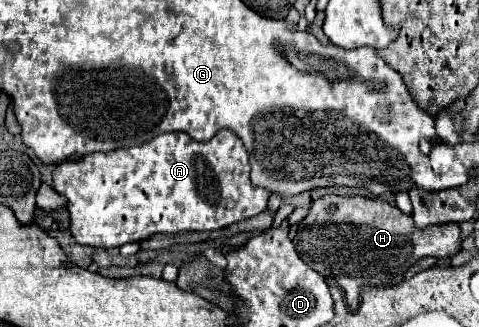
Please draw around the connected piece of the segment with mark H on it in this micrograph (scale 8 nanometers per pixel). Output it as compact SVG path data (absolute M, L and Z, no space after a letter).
M323 195L311 205L309 215L297 225L295 249L305 263L327 277L327 283L343 285L347 277L343 273L361 271L355 279L363 279L377 287L387 287L405 279L409 267L421 259L421 251L429 251L427 257L453 257L463 247L461 229L457 223L419 229L411 221L411 215L401 213L397 207L379 197L367 199L359 195Z

